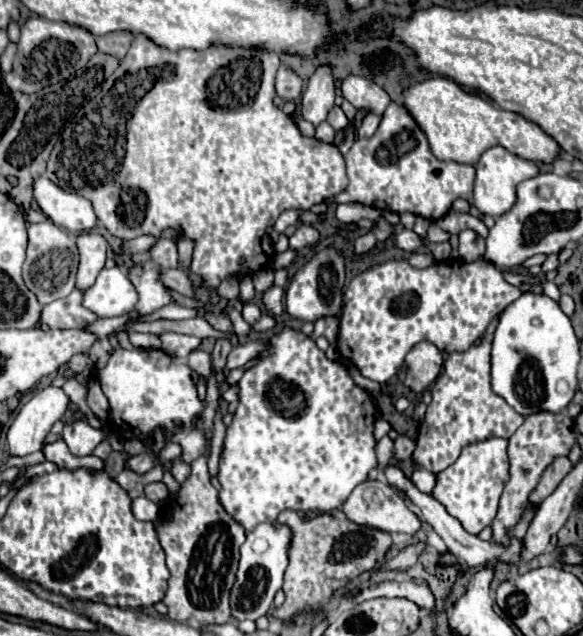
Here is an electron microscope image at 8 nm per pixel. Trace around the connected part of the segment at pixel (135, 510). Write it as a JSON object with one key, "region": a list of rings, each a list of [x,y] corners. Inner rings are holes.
{"region":[[[136,497],[132,501],[132,515],[138,519],[138,521],[156,521],[158,519],[158,505],[152,503],[150,499],[146,497]]]}

